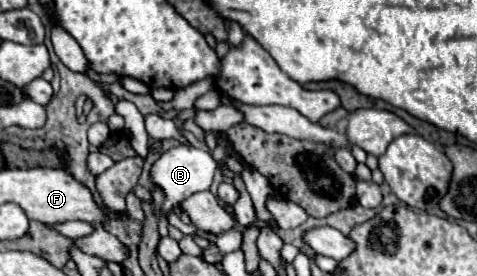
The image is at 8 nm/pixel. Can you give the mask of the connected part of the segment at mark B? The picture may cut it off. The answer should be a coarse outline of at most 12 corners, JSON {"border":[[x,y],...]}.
{"border":[[174,146],[152,164],[150,182],[172,210],[210,190],[216,160]]}

